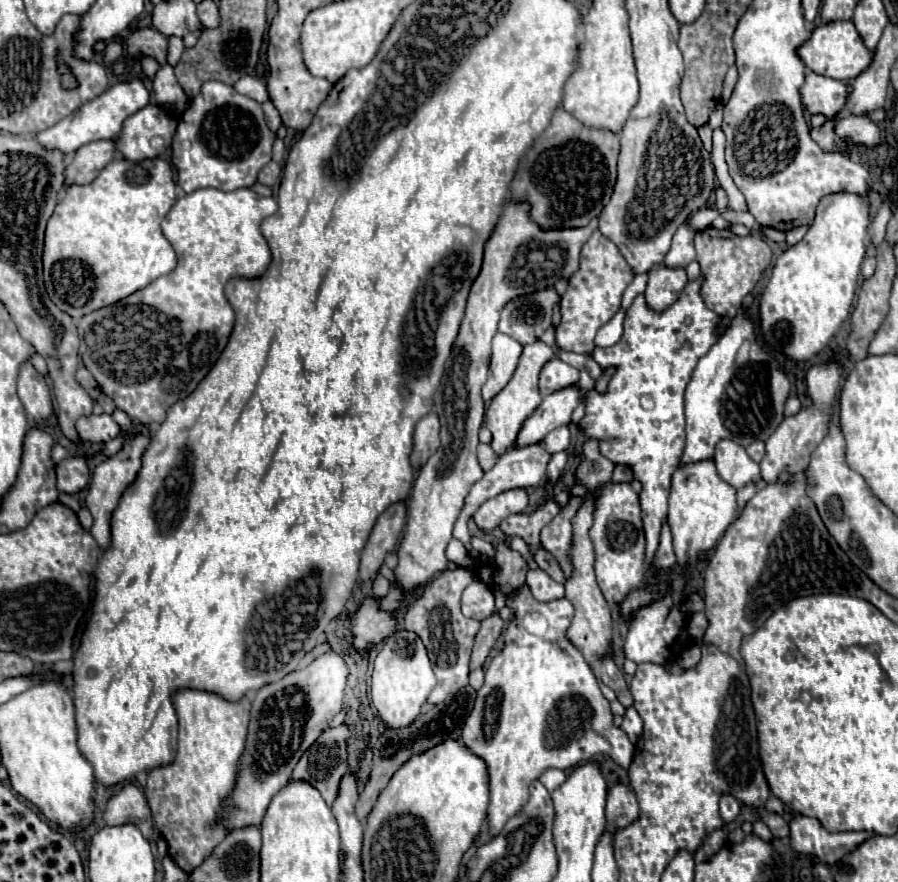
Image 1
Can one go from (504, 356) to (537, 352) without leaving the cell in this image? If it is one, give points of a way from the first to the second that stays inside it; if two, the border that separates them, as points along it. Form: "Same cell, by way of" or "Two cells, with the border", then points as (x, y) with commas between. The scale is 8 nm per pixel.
Two cells, with the border (487, 404), (506, 387), (508, 381), (513, 377), (522, 354), (523, 346)

